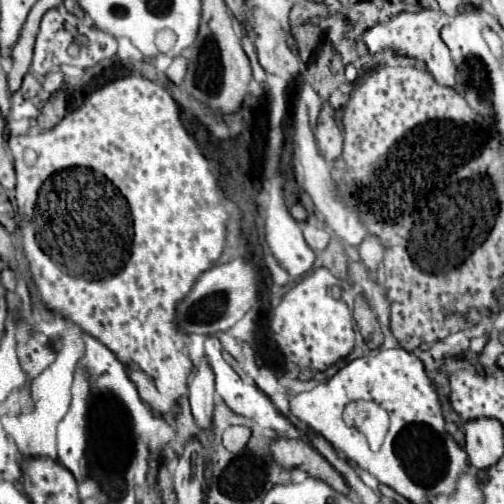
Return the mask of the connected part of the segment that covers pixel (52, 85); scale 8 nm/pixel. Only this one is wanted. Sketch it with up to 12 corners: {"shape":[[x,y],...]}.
{"shape":[[64,73],[46,75],[42,89],[54,93],[64,85]]}

